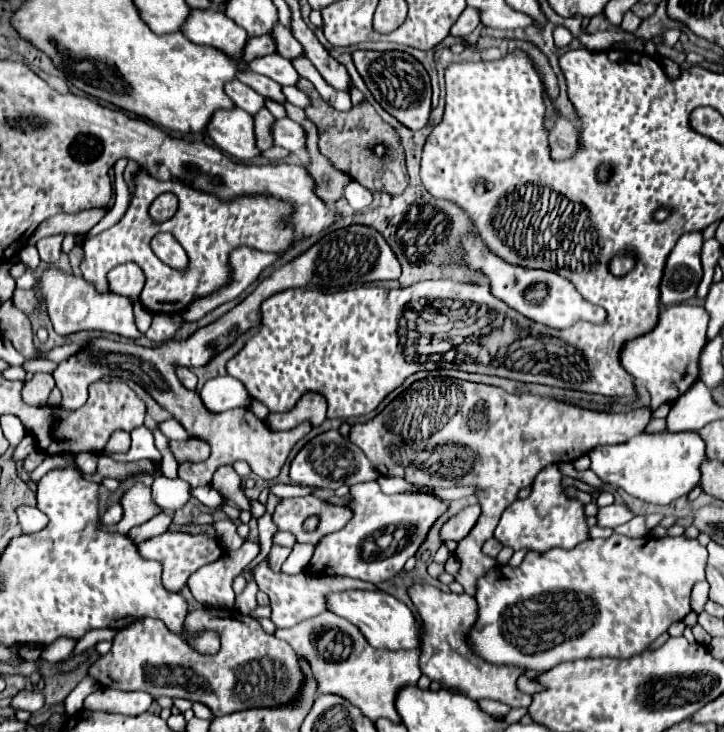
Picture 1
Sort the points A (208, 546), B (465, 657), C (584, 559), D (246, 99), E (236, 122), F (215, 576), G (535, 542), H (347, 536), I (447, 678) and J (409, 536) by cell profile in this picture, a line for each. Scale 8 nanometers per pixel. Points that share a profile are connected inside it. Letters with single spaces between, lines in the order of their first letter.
A
B I
C
D
E
F
G
H J

